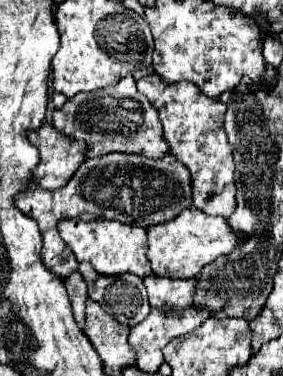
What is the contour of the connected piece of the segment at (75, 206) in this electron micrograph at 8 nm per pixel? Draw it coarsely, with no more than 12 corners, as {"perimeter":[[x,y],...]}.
{"perimeter":[[166,155],[86,159],[62,189],[34,185],[42,261],[78,269],[62,219],[150,227],[192,205],[186,167]]}

